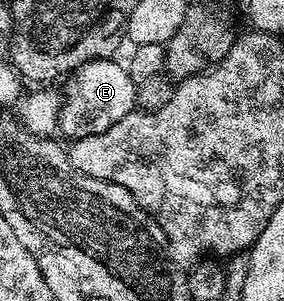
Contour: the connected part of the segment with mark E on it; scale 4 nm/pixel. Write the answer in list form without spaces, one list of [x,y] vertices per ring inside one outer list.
[[[115,58],[111,59],[90,59],[84,63],[78,70],[72,72],[67,80],[68,92],[63,92],[62,102],[60,104],[60,125],[59,134],[65,135],[68,141],[77,139],[85,139],[91,135],[102,133],[106,129],[110,129],[110,125],[114,125],[118,121],[122,121],[122,117],[126,117],[136,107],[136,88],[137,84],[128,75],[128,68],[123,62],[116,63]]]

